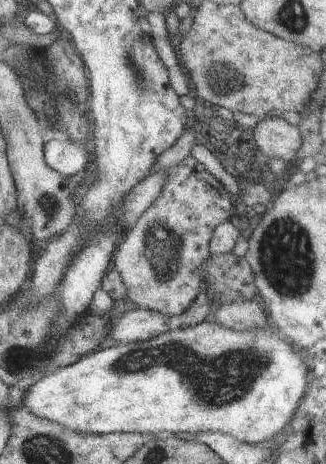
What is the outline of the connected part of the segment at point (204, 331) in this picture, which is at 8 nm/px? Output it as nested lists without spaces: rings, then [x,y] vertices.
[[[203,322],[195,327],[159,334],[157,337],[136,342],[112,342],[106,344],[99,350],[80,358],[74,364],[58,367],[52,374],[38,378],[25,390],[23,396],[23,406],[35,414],[38,418],[48,419],[53,423],[61,424],[62,427],[71,429],[84,434],[107,435],[108,433],[151,433],[162,434],[168,432],[168,435],[174,436],[192,436],[202,430],[210,432],[224,432],[225,435],[232,435],[237,441],[249,445],[264,445],[267,441],[280,435],[289,426],[292,415],[298,406],[299,400],[308,389],[310,378],[310,368],[305,364],[299,350],[287,342],[287,340],[272,326],[268,329],[252,329],[250,331],[234,331],[226,329],[218,323],[211,324]]]

